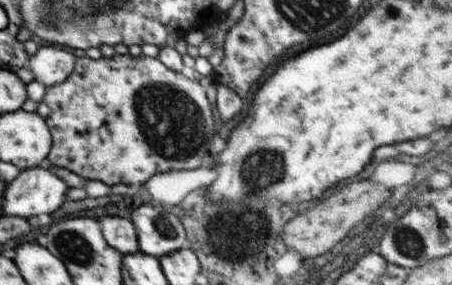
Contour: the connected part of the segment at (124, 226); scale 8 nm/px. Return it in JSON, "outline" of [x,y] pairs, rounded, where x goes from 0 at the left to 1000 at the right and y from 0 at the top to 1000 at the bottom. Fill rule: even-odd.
{"outline":[[[223,761],[221,800],[237,853],[268,891],[310,884],[299,793],[288,768],[272,761]],[[228,768],[228,775],[223,775]]]}

